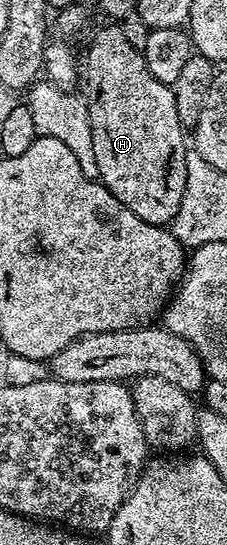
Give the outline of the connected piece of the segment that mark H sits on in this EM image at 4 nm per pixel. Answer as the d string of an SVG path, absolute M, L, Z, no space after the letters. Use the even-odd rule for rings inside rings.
M109 26L113 27L101 27L94 33L93 40L90 41L89 48L85 51L85 67L83 63L83 83L85 79L83 98L87 105L89 120L91 121L91 145L95 145L95 165L99 165L97 179L120 203L127 205L127 209L131 209L131 213L135 213L135 217L139 217L156 227L165 227L172 224L175 213L179 213L179 205L183 201L183 189L187 185L187 161L185 160L187 154L187 131L179 121L179 112L175 109L175 97L173 96L172 86L163 81L155 81L155 77L151 77L151 69L147 69L147 61L144 54L135 50L128 43L127 37L123 37L120 26Z

